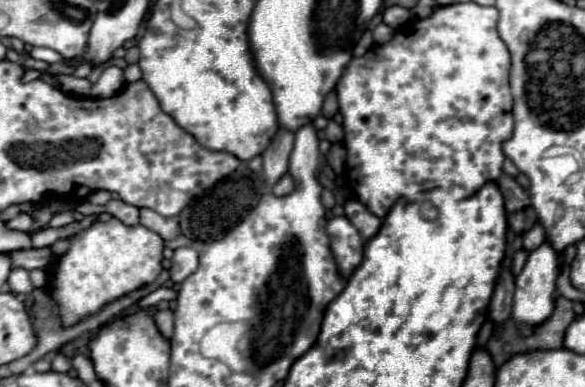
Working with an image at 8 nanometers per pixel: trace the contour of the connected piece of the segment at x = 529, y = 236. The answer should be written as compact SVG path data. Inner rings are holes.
M537 222L529 232L523 234L523 248L525 248L527 252L531 252L531 250L535 250L537 246L541 246L543 240L545 240L545 232L543 232L543 226Z

